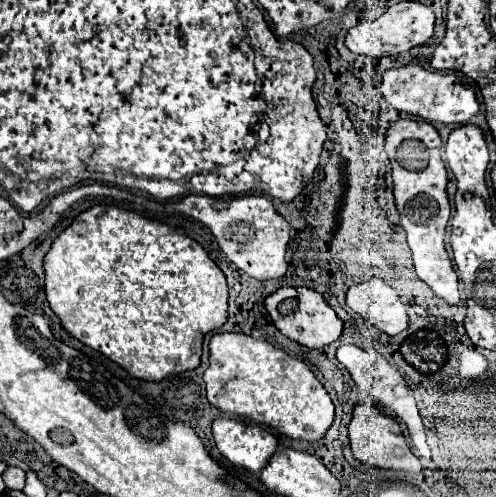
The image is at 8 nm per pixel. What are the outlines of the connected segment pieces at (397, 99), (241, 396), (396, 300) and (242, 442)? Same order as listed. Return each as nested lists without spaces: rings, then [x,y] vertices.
[[[418,63],[402,65],[398,69],[388,69],[380,83],[380,93],[388,105],[396,111],[412,113],[422,117],[424,121],[440,121],[452,125],[468,123],[480,109],[476,101],[476,93],[470,85],[460,83],[454,75],[432,75],[432,71],[424,71]]]
[[[220,333],[210,339],[210,365],[204,371],[208,401],[224,413],[270,425],[290,439],[318,441],[334,419],[334,403],[316,375],[266,339]]]
[[[382,279],[362,281],[352,285],[346,293],[346,303],[360,313],[372,327],[386,335],[398,335],[408,327],[408,313],[400,295]]]
[[[218,417],[212,423],[212,435],[230,463],[250,471],[262,471],[278,445],[276,437],[264,427],[232,417]]]

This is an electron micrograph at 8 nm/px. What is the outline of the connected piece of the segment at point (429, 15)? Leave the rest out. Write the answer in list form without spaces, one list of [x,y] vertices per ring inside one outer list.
[[[402,1],[398,5],[388,7],[388,11],[376,21],[362,21],[360,25],[352,27],[346,35],[344,45],[356,55],[364,55],[368,59],[380,59],[386,55],[394,57],[412,47],[424,45],[430,41],[432,33],[434,33],[434,11],[422,3]]]

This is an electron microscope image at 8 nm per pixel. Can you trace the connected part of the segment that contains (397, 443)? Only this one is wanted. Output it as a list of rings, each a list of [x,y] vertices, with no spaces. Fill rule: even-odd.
[[[358,403],[354,407],[354,417],[348,433],[350,433],[352,455],[366,465],[394,471],[410,471],[410,473],[418,473],[422,469],[420,459],[410,451],[400,425],[390,415],[380,411],[374,403]]]

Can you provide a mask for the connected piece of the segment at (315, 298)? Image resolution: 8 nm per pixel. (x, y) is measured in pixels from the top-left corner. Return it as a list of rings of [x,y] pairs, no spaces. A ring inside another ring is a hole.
[[[280,287],[278,291],[274,291],[272,295],[266,297],[266,309],[276,325],[276,329],[286,335],[288,339],[308,347],[308,349],[322,349],[334,341],[338,341],[338,337],[342,335],[342,321],[338,319],[338,315],[334,313],[334,309],[324,301],[324,297],[308,287]],[[294,297],[298,301],[296,311],[292,311],[290,315],[282,315],[278,311],[278,303],[284,299]]]

